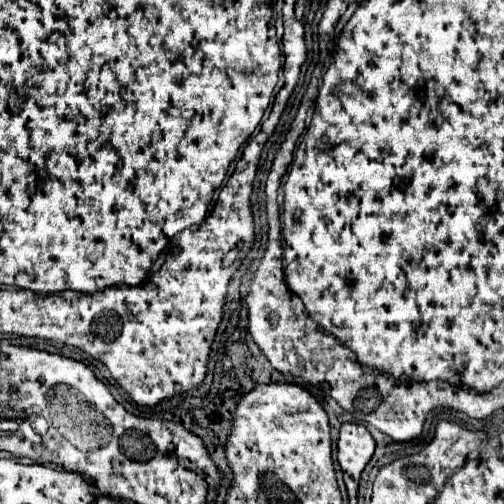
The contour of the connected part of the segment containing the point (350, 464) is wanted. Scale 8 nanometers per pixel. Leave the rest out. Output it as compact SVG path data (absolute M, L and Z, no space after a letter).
M343 424L339 436L339 464L349 496L357 496L357 484L363 468L375 452L375 440L361 424Z

